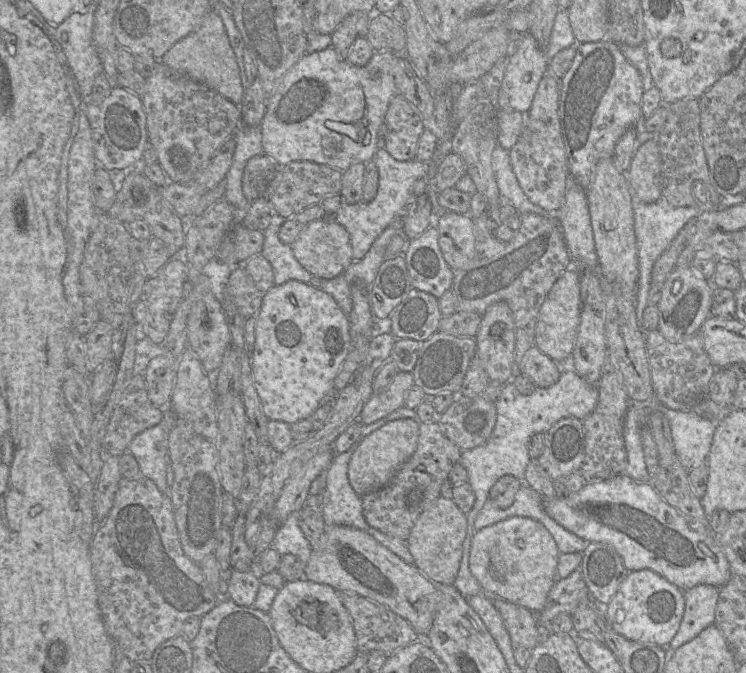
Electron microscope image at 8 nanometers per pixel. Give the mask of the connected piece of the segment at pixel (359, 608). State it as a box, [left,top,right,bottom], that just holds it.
[339,593,420,655]

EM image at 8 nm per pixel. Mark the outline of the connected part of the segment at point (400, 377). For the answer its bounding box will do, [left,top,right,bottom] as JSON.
[360,371,415,424]

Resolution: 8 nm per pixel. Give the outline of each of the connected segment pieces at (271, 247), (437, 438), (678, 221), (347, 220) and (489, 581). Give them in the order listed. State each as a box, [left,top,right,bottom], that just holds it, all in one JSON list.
[[261,214,313,285],[361,421,462,542],[631,191,702,327],[334,147,429,260],[469,516,559,612]]

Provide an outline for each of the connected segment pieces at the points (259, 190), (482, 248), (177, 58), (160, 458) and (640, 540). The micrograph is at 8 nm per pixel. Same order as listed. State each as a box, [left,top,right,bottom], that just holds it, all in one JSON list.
[[242,154,278,203],[451,213,573,371],[160,11,245,107],[128,424,170,497],[543,474,730,590]]

